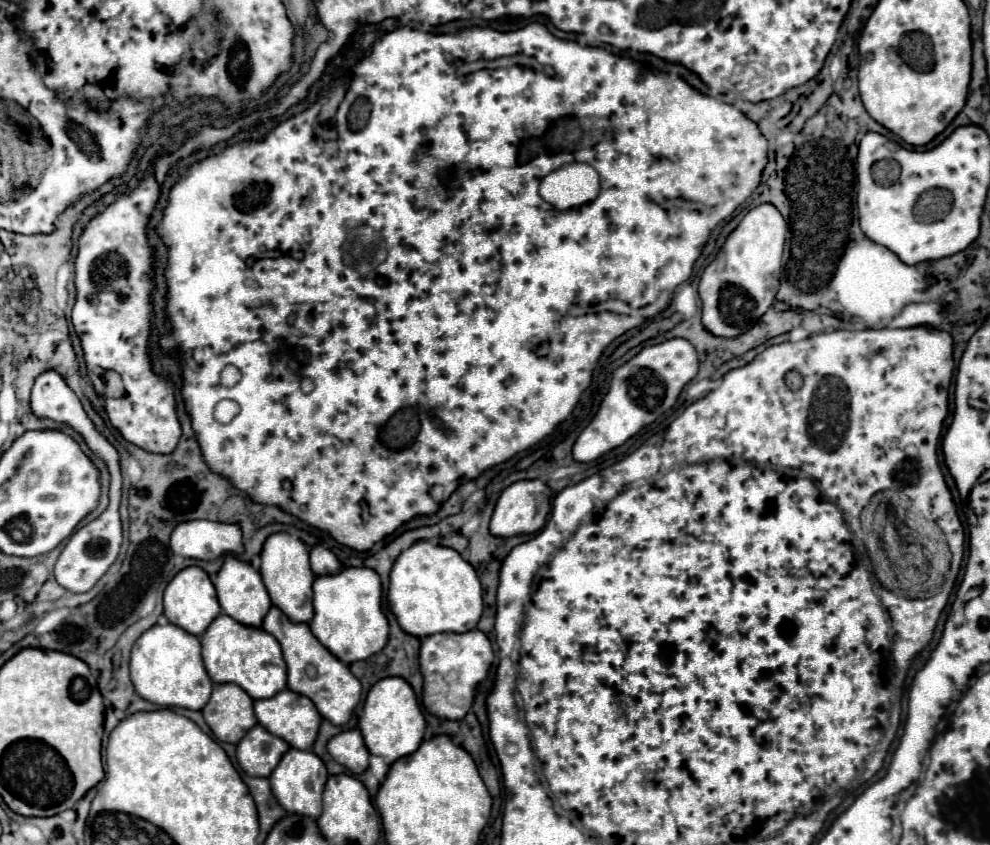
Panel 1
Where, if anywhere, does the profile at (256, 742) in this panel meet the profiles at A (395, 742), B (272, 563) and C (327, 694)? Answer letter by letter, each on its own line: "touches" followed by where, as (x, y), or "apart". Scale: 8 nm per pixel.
A: apart
B: apart
C: apart

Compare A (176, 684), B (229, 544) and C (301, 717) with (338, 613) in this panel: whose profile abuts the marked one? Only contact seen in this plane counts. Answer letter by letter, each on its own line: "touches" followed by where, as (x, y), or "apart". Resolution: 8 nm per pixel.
A: apart
B: apart
C: apart

